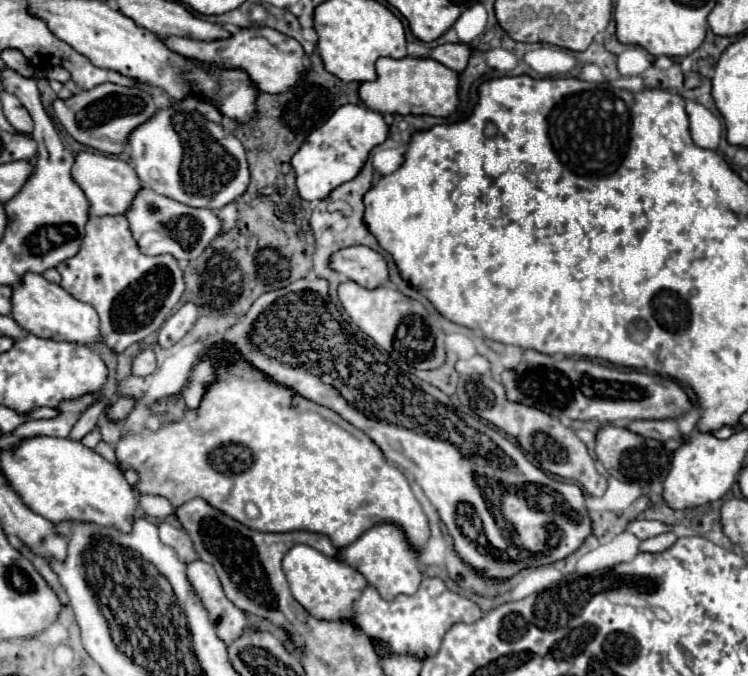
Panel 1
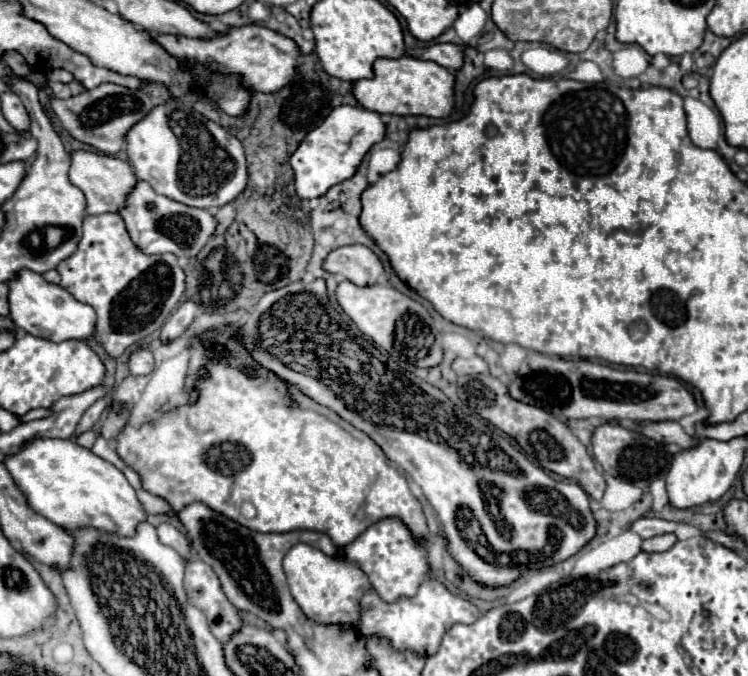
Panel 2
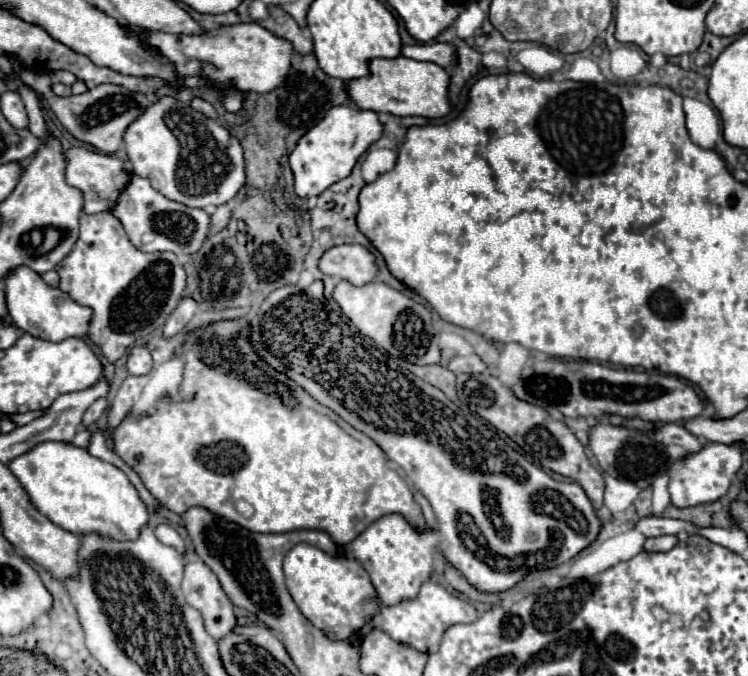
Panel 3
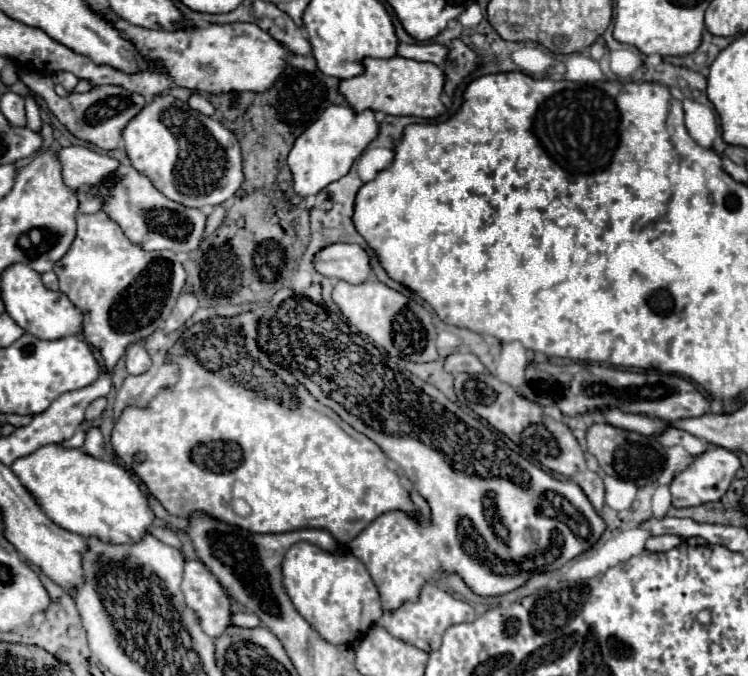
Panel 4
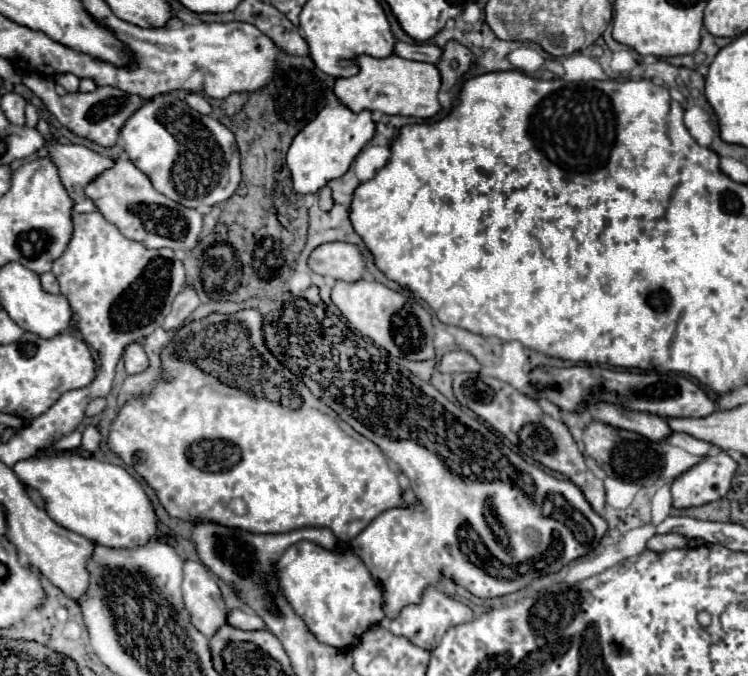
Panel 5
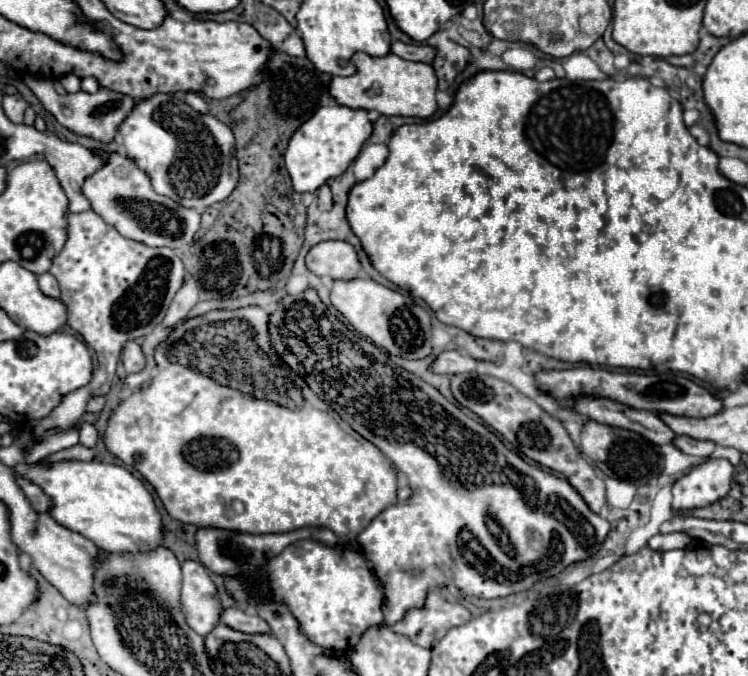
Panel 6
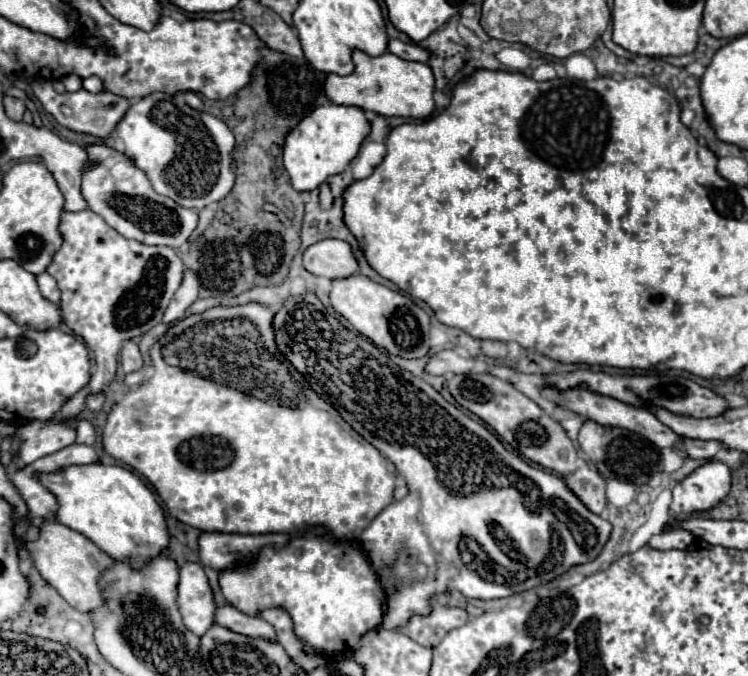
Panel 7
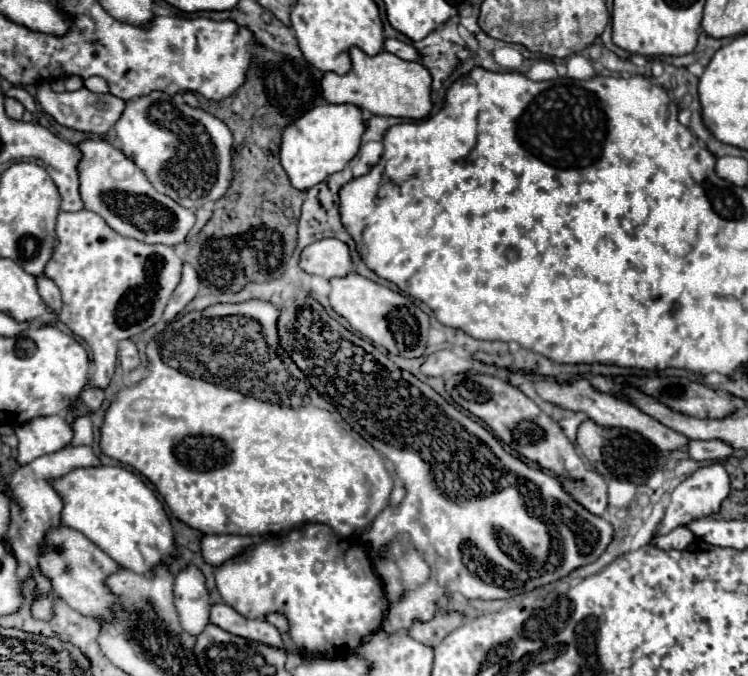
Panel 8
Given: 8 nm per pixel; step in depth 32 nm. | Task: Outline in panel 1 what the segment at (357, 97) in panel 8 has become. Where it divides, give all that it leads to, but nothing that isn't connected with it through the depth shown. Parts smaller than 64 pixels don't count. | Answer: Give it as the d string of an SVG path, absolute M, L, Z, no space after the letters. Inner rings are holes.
M378 58L376 60L378 78L372 82L362 82L358 86L360 100L380 114L428 114L428 116L450 116L458 106L458 74L442 66L436 60L426 58Z

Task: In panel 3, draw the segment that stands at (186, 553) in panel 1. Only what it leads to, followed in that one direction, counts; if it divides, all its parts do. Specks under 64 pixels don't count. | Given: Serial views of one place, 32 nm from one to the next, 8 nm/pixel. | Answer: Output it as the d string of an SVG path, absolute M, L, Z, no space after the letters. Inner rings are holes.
M160 524L158 528L154 528L154 534L156 534L156 538L158 538L162 544L168 544L168 546L176 548L178 552L184 552L184 542L182 542L180 534L178 534L172 526Z

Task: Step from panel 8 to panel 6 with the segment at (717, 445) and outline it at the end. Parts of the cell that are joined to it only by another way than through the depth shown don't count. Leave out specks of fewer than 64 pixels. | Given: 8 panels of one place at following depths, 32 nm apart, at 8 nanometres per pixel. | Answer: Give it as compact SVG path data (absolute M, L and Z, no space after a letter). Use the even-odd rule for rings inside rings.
M676 436L674 446L678 446L682 452L698 458L710 458L712 452L716 450L714 442L704 442L704 440L694 440L690 436Z

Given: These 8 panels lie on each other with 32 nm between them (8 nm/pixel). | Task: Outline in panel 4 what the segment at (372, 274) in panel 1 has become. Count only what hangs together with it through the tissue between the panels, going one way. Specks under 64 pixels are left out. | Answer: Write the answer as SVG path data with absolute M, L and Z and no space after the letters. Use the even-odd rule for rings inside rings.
M334 244L324 246L314 254L314 268L316 272L338 278L350 284L360 284L370 278L370 266L368 266L368 254L358 244Z

